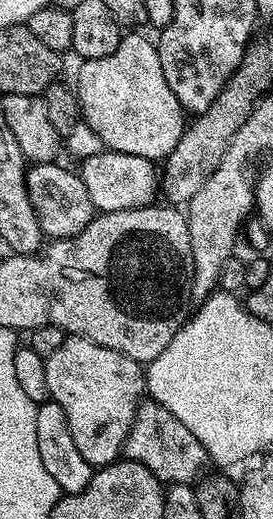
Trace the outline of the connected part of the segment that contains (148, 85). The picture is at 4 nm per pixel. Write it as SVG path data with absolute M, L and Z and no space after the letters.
M133 31L122 36L119 47L111 51L111 55L103 55L103 59L82 60L81 70L77 73L75 92L77 103L81 107L84 124L95 131L106 150L127 155L139 155L148 161L157 163L175 151L175 143L183 135L187 124L187 114L182 109L179 99L175 99L175 91L167 87L167 79L163 79L163 67L159 63L157 46L152 40L140 37L140 32Z

